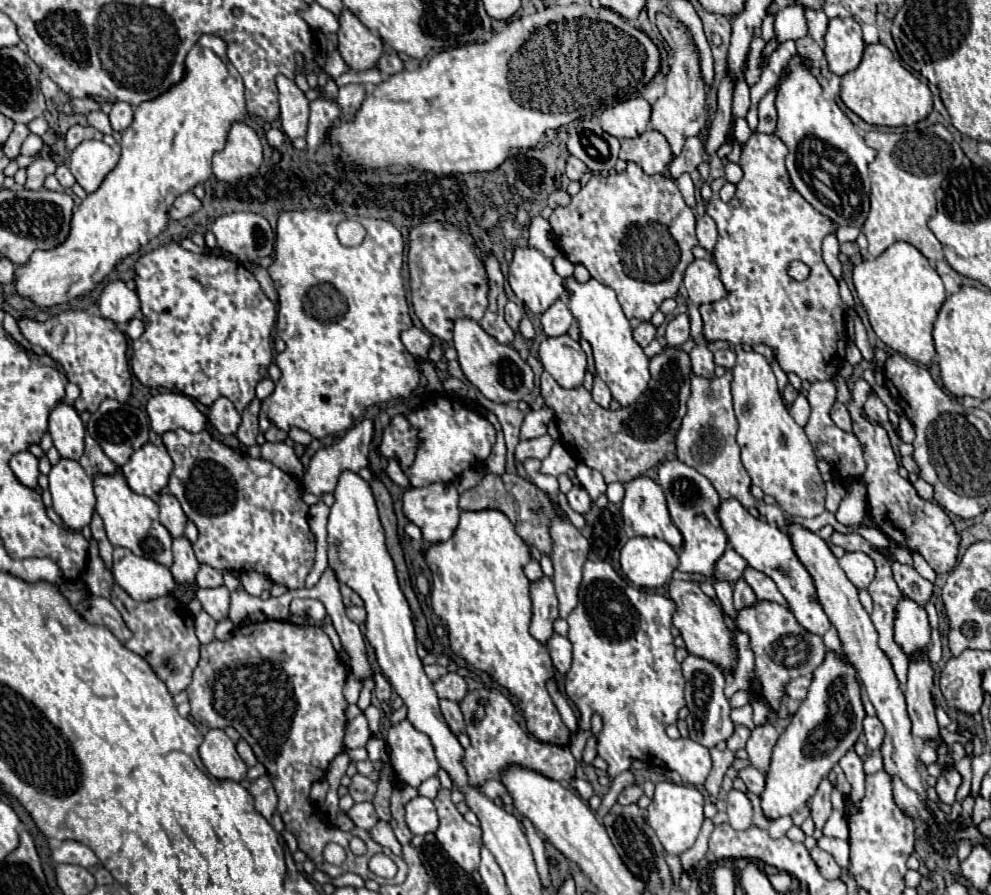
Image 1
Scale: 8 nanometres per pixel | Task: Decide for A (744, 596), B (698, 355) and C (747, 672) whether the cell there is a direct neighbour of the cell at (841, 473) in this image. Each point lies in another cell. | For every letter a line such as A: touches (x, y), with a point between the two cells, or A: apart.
A: apart
B: apart
C: apart

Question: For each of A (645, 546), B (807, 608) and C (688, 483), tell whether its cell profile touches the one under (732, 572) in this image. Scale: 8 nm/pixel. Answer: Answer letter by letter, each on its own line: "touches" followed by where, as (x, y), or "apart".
A: apart
B: touches (738, 553)
C: touches (716, 565)

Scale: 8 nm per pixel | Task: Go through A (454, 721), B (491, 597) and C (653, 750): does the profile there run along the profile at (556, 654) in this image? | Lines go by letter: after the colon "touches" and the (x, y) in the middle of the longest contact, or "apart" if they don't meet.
A: apart
B: touches (549, 657)
C: touches (571, 655)

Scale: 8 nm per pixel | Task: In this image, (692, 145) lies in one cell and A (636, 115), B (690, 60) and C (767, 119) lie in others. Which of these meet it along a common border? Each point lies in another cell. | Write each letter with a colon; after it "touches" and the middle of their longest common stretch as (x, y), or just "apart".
A: apart
B: touches (685, 142)
C: apart

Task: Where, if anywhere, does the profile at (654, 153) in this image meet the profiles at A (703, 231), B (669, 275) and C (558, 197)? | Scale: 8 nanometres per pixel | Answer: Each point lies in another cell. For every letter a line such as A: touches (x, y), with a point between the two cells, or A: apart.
A: apart
B: touches (644, 170)
C: apart

